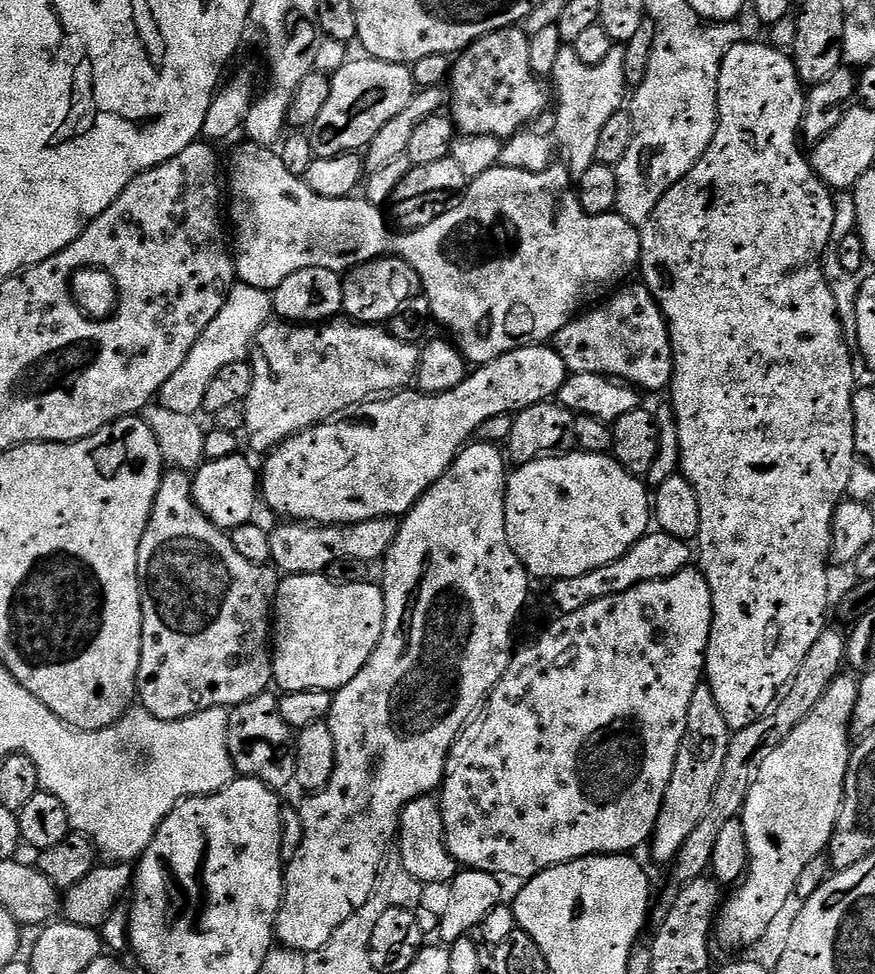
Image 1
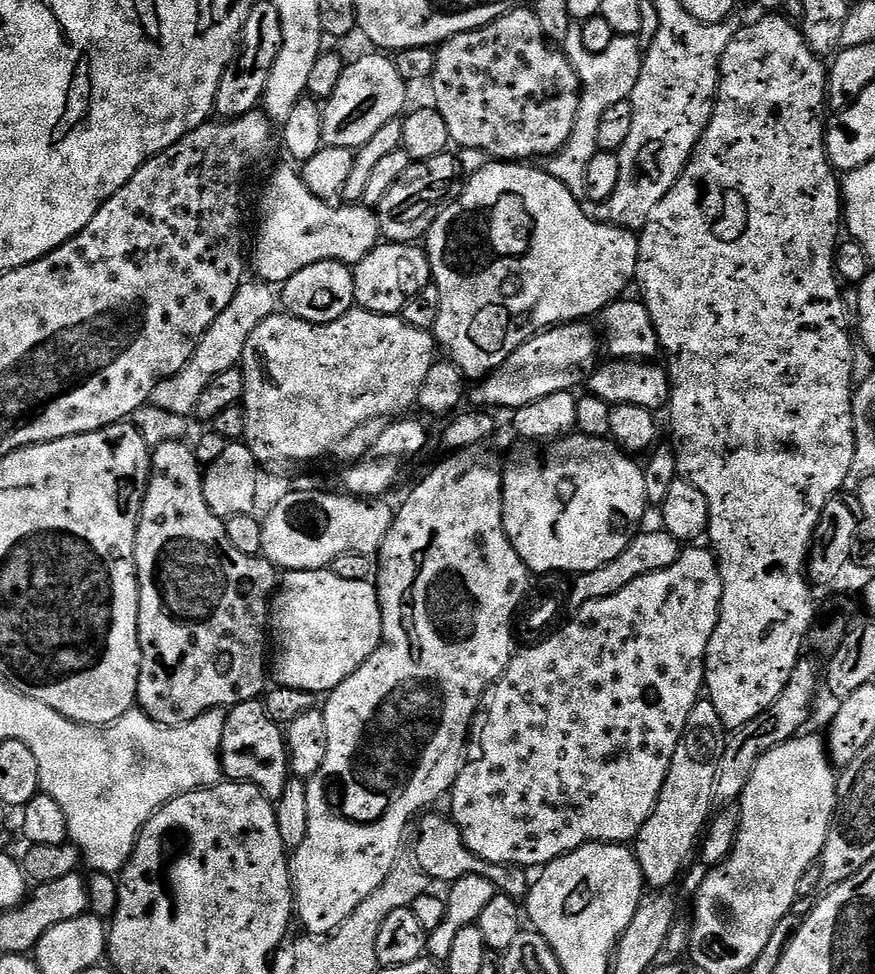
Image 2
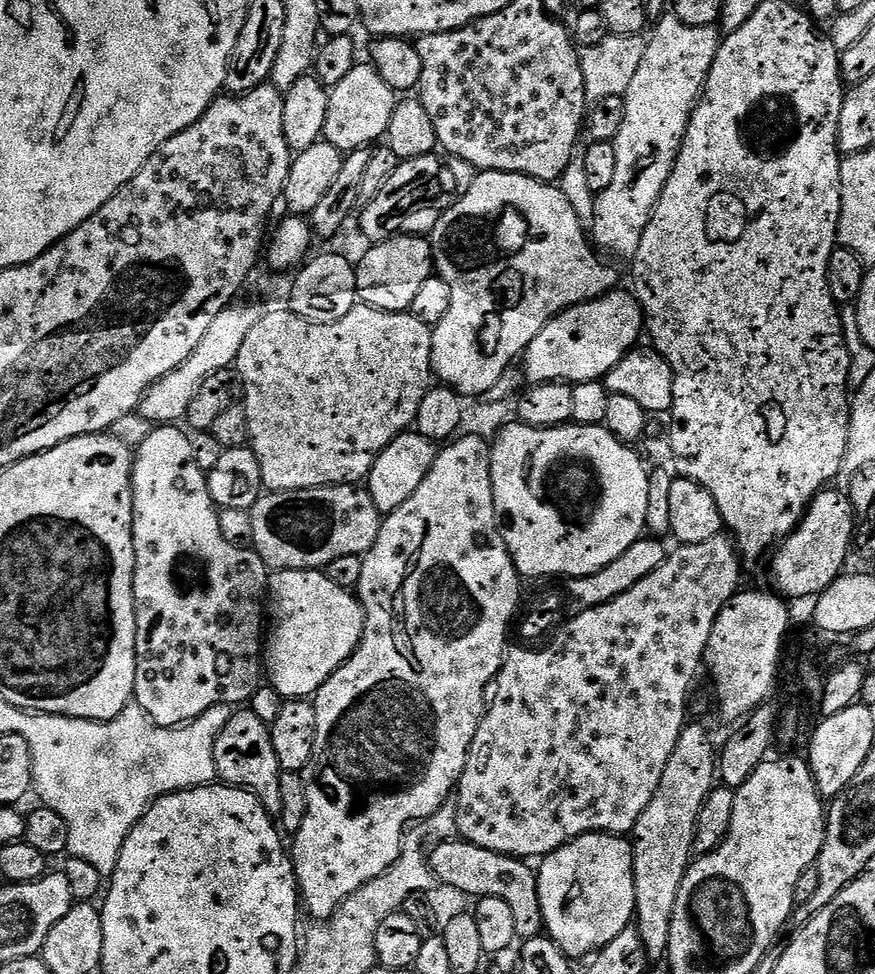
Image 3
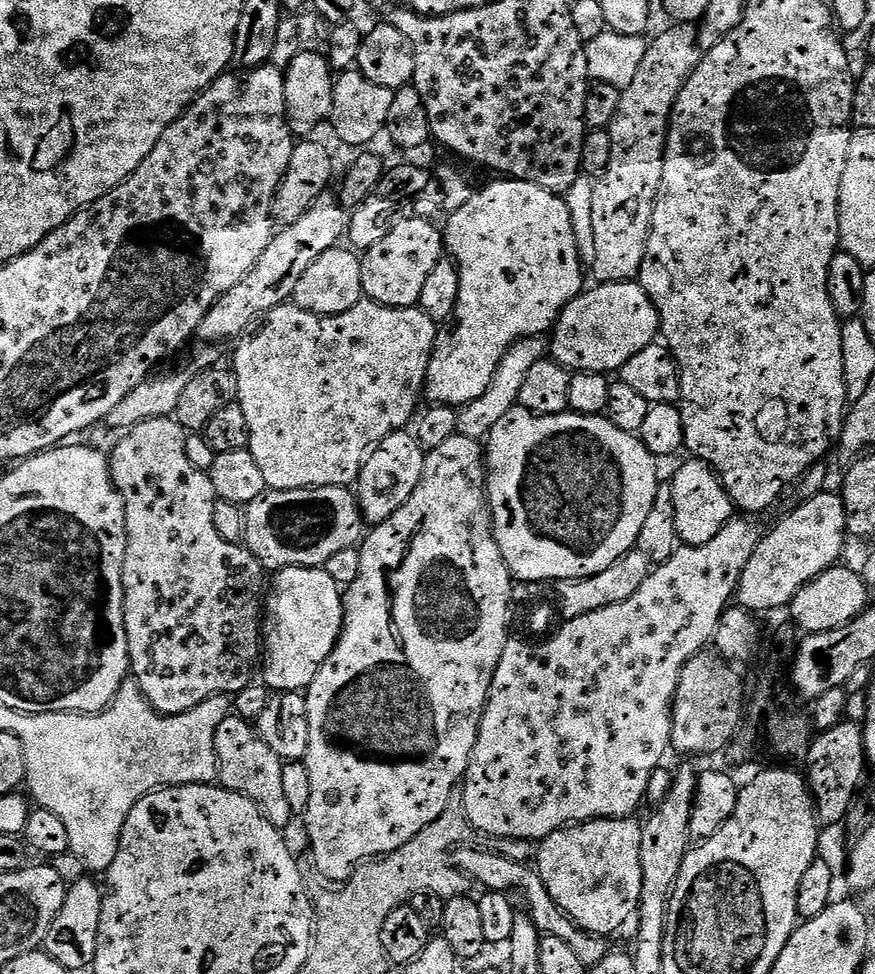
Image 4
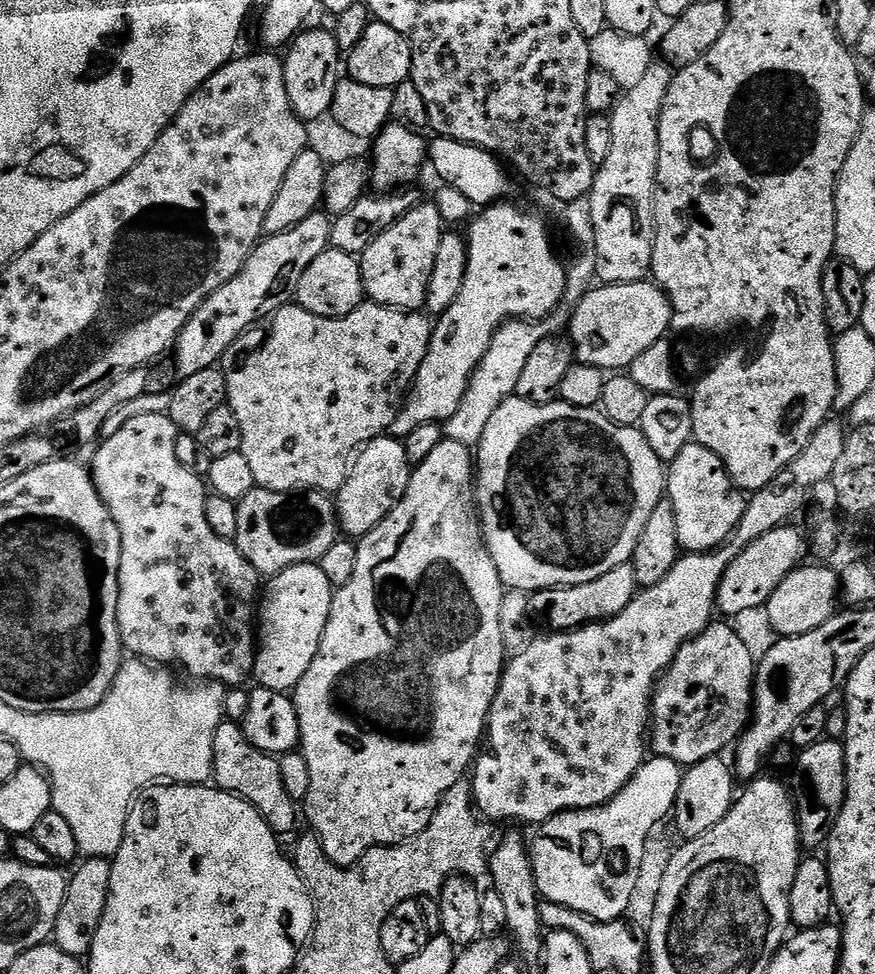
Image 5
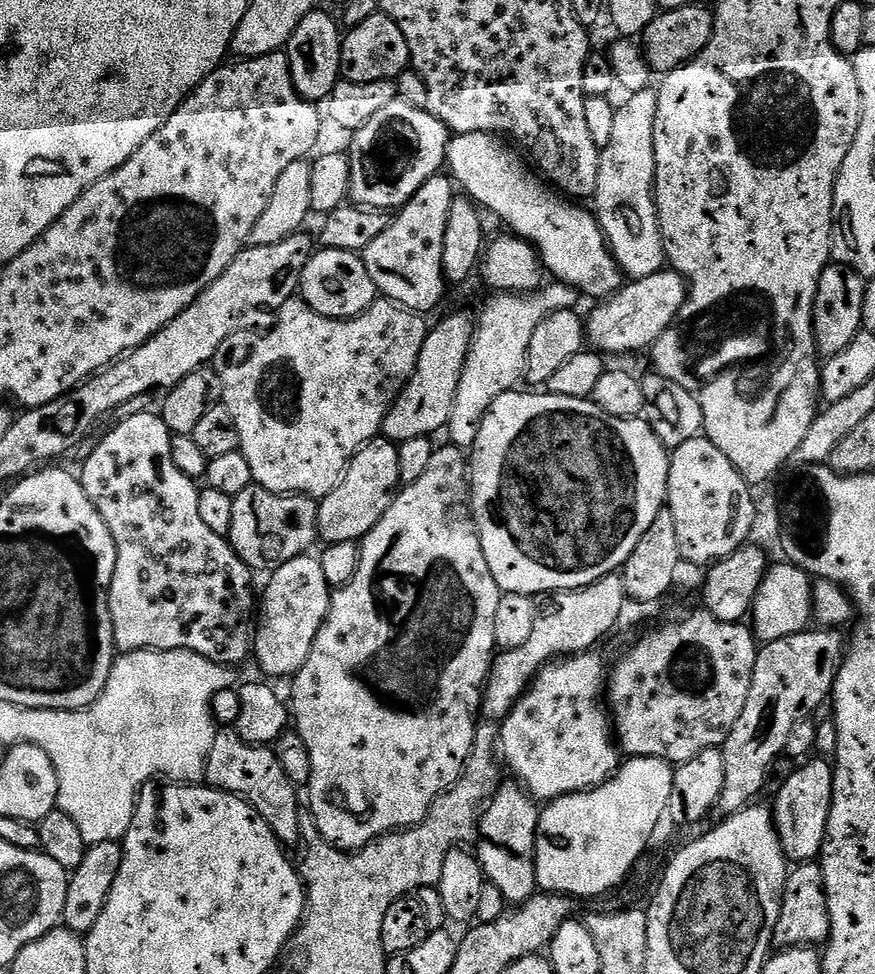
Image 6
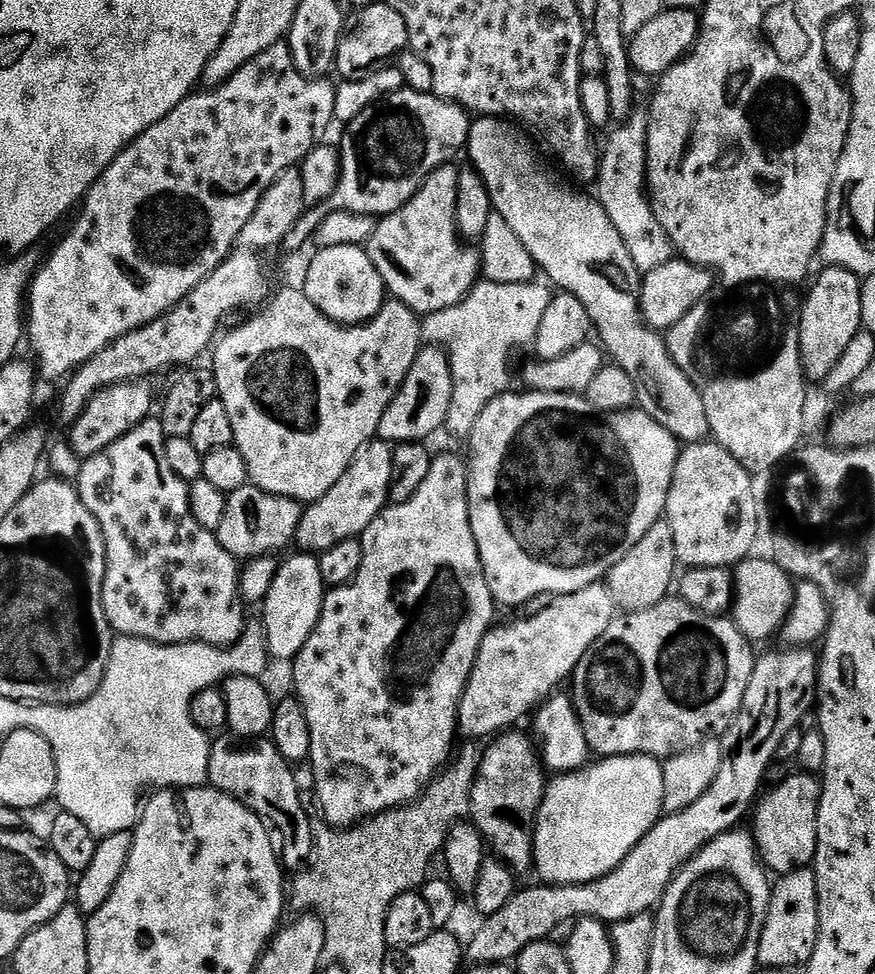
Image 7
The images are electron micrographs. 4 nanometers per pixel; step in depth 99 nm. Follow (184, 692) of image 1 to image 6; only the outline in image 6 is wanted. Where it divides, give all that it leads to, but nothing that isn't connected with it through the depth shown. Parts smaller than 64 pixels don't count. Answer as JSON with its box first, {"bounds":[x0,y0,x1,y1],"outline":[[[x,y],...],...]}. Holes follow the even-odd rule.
{"bounds":[78,410,254,666],"outline":[[[145,410],[115,426],[89,454],[84,473],[79,473],[78,479],[114,538],[116,565],[108,601],[117,649],[121,653],[190,650],[219,664],[240,666],[254,652],[253,569],[225,537],[214,534],[202,522],[198,511],[200,488],[197,481],[186,478],[174,466],[170,454],[173,434],[164,417]]]}

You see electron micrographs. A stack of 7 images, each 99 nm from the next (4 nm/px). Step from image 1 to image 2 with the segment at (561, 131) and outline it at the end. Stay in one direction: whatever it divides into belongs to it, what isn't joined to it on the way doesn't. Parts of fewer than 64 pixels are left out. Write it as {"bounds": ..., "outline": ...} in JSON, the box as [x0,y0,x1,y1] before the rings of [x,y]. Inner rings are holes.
{"bounds":[546,26,644,201],"outline":[[[574,26],[570,34],[562,41],[562,51],[567,56],[569,62],[574,66],[574,70],[580,79],[580,105],[578,106],[578,118],[574,122],[574,130],[566,142],[562,151],[547,161],[546,171],[574,198],[578,201],[586,201],[586,166],[590,166],[590,158],[598,151],[598,126],[602,123],[602,114],[610,110],[610,106],[615,106],[617,102],[629,99],[638,82],[638,74],[644,65],[642,55],[642,45],[634,36],[618,36],[612,39],[610,46],[602,50],[602,54],[590,54],[586,46],[582,46],[582,30],[579,26]]]}

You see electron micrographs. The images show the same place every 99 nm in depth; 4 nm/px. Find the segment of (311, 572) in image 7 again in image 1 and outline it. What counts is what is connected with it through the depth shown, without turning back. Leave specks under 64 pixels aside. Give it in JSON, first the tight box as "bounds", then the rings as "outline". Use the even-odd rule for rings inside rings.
{"bounds":[272,575,384,693],"outline":[[[285,575],[276,585],[272,679],[281,693],[322,690],[335,693],[368,664],[384,633],[384,589],[379,583],[336,584],[327,575]]]}

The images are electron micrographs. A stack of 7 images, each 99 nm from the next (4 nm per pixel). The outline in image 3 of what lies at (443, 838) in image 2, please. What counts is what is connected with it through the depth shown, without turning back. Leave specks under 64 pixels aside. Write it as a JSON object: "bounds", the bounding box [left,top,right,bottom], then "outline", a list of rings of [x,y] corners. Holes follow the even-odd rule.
{"bounds":[430,838,545,941],"outline":[[[457,838],[439,841],[431,849],[430,863],[432,873],[441,885],[445,884],[456,892],[465,892],[471,898],[503,898],[514,914],[517,941],[529,940],[545,931],[542,906],[538,898],[537,869],[533,865],[531,868],[527,859],[498,854],[494,850],[486,850],[482,846],[474,846],[468,840]]]}

